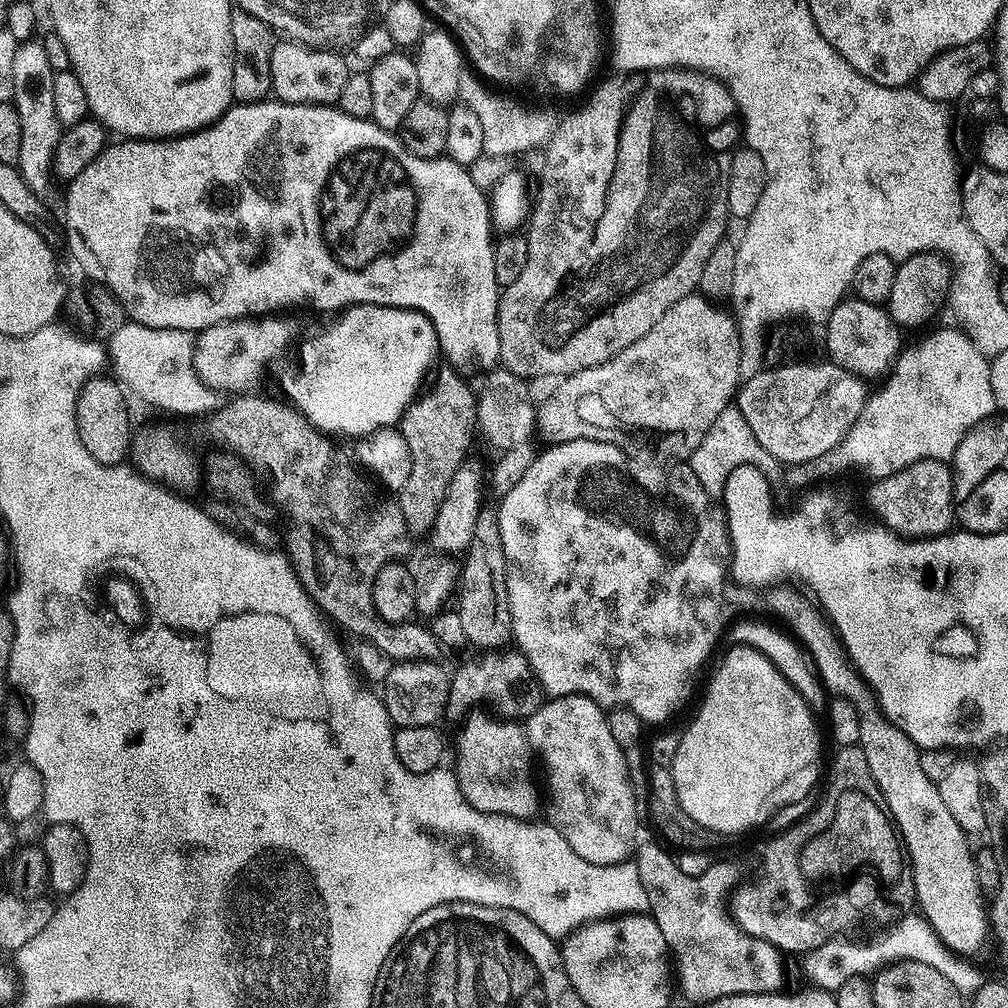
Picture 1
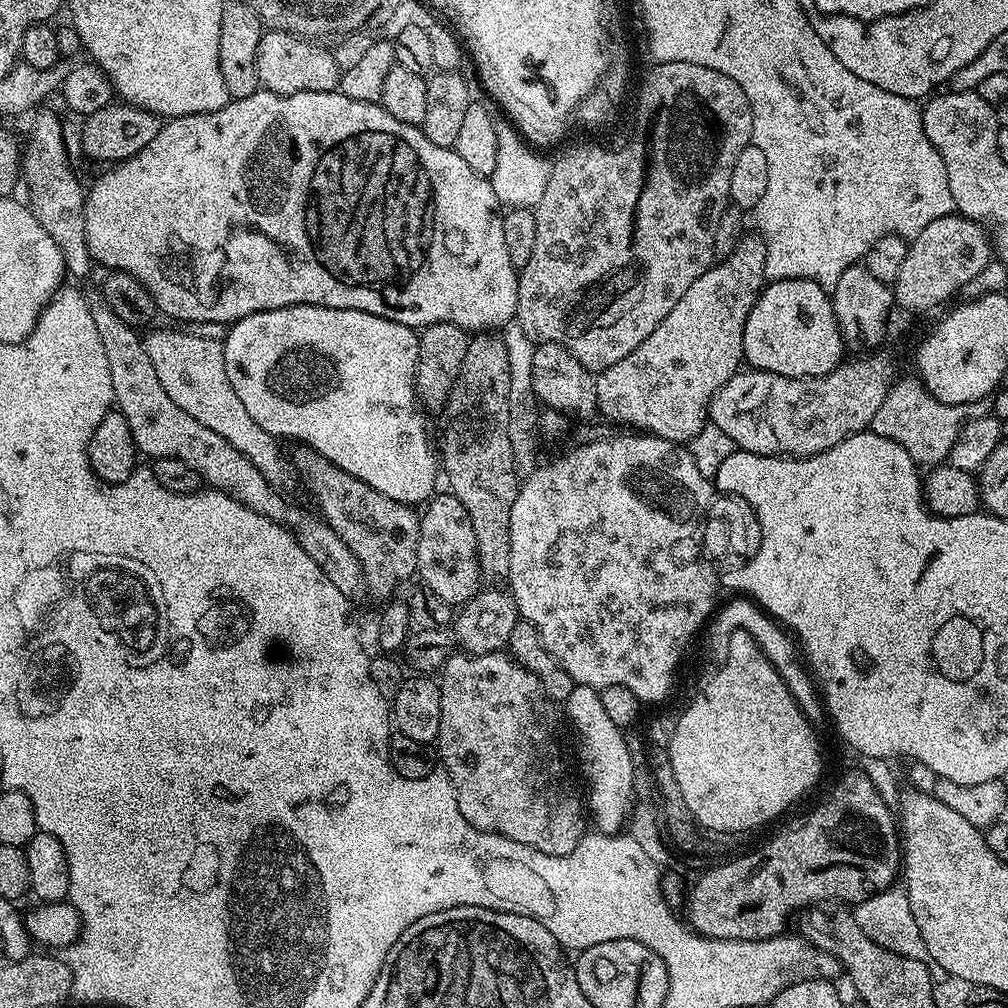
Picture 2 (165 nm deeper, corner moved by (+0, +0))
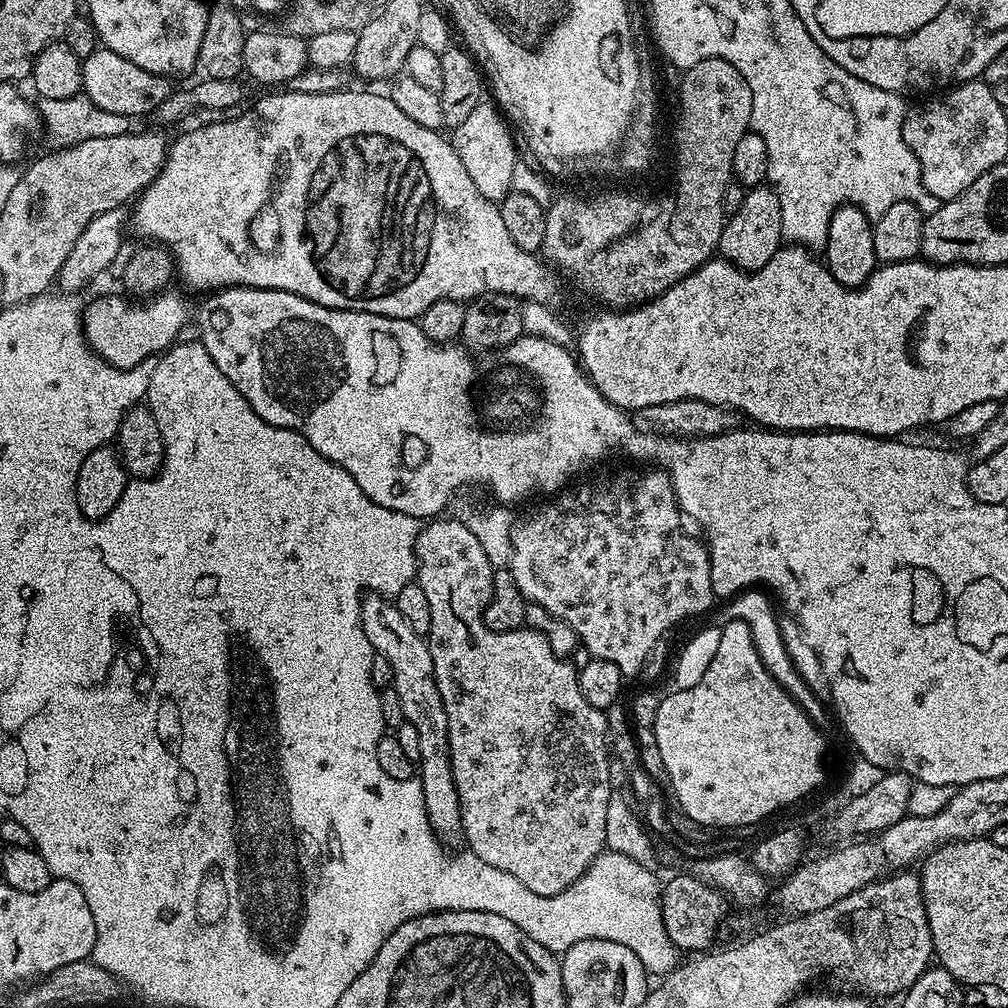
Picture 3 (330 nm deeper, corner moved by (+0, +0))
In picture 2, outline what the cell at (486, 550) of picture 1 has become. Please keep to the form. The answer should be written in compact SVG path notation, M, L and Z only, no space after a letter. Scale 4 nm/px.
M476 334L469 339L462 370L452 383L445 402L444 437L438 440L442 476L448 479L451 495L466 506L470 526L474 526L476 561L485 581L500 582L510 570L510 510L521 481L516 474L515 458L507 433L510 418L510 365L506 346L496 334Z

